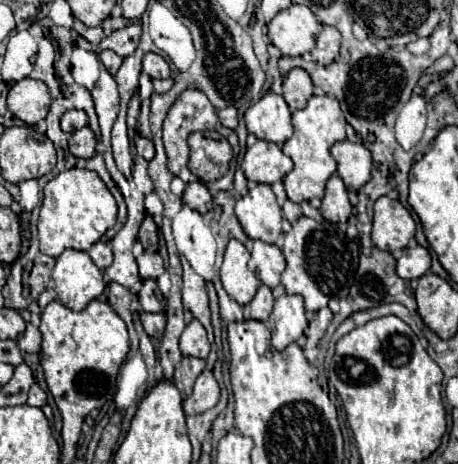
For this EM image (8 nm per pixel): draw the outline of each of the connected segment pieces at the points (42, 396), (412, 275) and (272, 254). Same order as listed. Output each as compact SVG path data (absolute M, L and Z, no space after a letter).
M34 383L34 385L30 387L30 393L28 393L28 405L34 405L34 407L46 405L46 393L38 387L38 383Z
M416 243L408 245L396 263L396 273L408 281L422 277L428 269L430 269L430 253L426 247L420 247Z
M254 241L252 247L252 259L250 259L250 269L256 273L256 277L274 289L280 283L280 273L284 271L286 261L278 245L264 243L264 241Z

